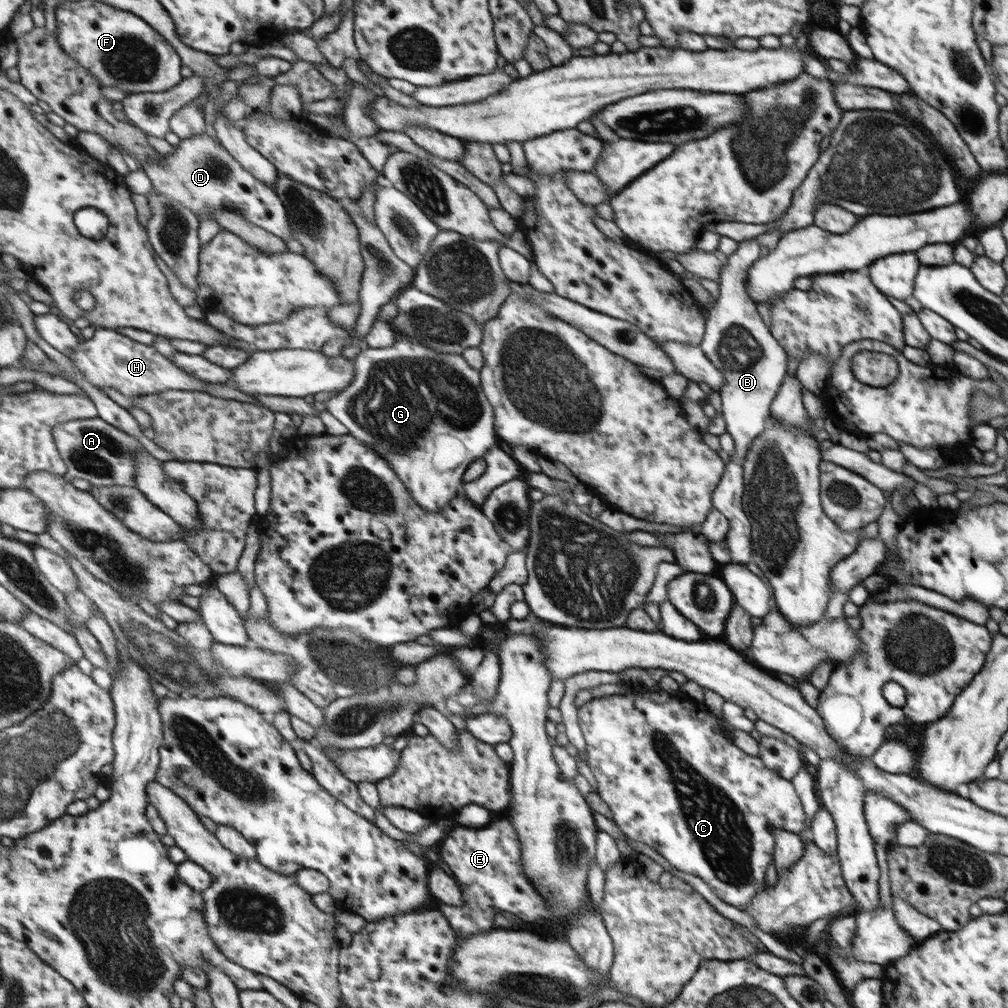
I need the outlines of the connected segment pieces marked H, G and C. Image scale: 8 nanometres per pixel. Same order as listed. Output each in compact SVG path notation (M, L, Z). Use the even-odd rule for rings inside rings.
M99 328L89 340L76 346L72 354L66 354L95 386L96 395L100 396L101 388L111 387L127 397L137 397L166 390L209 390L213 383L201 380L177 366L171 359L161 354L157 347L141 344L124 336L115 329Z
M397 332L396 344L391 348L371 348L361 351L356 358L356 380L349 385L349 390L345 390L339 396L332 396L326 401L326 410L340 421L348 429L348 435L353 436L363 442L367 442L367 446L377 451L383 459L389 461L389 465L393 467L393 471L397 472L397 476L403 481L405 487L409 489L413 499L417 501L417 505L425 510L438 512L447 509L453 499L461 494L464 486L464 476L469 466L478 459L484 458L489 450L495 446L499 446L499 436L496 432L496 410L493 408L492 402L488 399L486 392L482 387L481 370L473 368L465 357L461 354L447 354L446 352L437 352L408 336Z
M624 689L626 689L624 694L593 698L581 705L576 711L578 726L586 744L586 764L595 779L596 792L599 798L610 808L612 821L627 838L647 844L675 869L703 880L720 901L745 911L745 908L749 908L749 902L753 900L754 894L764 884L765 868L772 859L772 852L775 848L776 830L786 830L798 834L804 828L805 810L803 803L797 800L798 794L793 792L792 782L789 779L783 780L775 774L775 771L765 767L763 760L758 756L747 755L745 752L741 752L739 748L735 748L731 744L731 740L727 740L719 720L715 722L715 718L709 716L709 712L705 708L701 710L699 704L693 704L687 698L681 700L675 694L670 696L667 702L663 702L663 706L657 706L647 696L643 696L643 690Z

